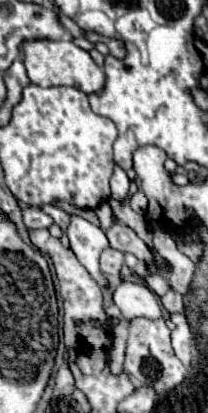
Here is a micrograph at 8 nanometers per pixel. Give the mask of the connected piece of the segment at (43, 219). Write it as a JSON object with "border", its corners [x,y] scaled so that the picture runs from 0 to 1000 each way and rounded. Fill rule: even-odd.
{"border":[[[120,504],[111,538],[139,557],[178,557],[178,552],[236,552],[255,542],[255,528],[226,523],[197,504]]]}

